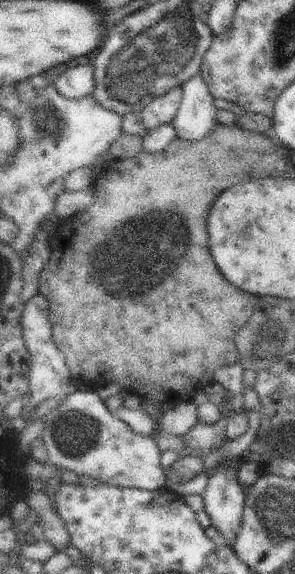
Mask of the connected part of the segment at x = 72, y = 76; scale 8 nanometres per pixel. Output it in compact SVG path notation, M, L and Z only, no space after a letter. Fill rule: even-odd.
M88 62L72 69L64 70L57 80L62 94L71 99L80 99L95 94L97 89L96 65Z

